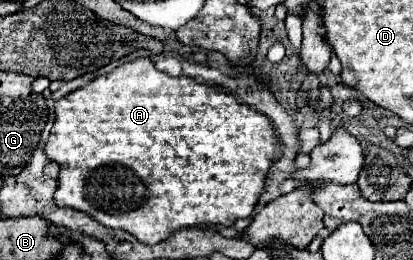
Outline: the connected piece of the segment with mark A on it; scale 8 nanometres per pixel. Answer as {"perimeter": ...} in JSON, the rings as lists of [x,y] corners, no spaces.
{"perimeter":[[[138,58],[132,62],[126,62],[112,70],[110,74],[98,76],[88,86],[78,88],[70,92],[68,96],[60,98],[56,102],[56,122],[50,132],[50,138],[44,148],[46,156],[60,164],[60,176],[58,176],[58,190],[54,194],[54,200],[58,206],[70,206],[74,210],[86,212],[94,220],[98,220],[106,228],[120,228],[130,232],[138,242],[142,244],[160,244],[164,242],[172,232],[188,226],[210,226],[210,224],[224,224],[232,226],[238,218],[252,216],[262,192],[264,182],[270,166],[282,156],[282,142],[278,138],[278,132],[270,118],[242,102],[236,100],[234,94],[216,90],[216,86],[208,86],[204,82],[198,82],[188,76],[168,76],[160,70],[156,70],[154,62],[150,58]]]}

